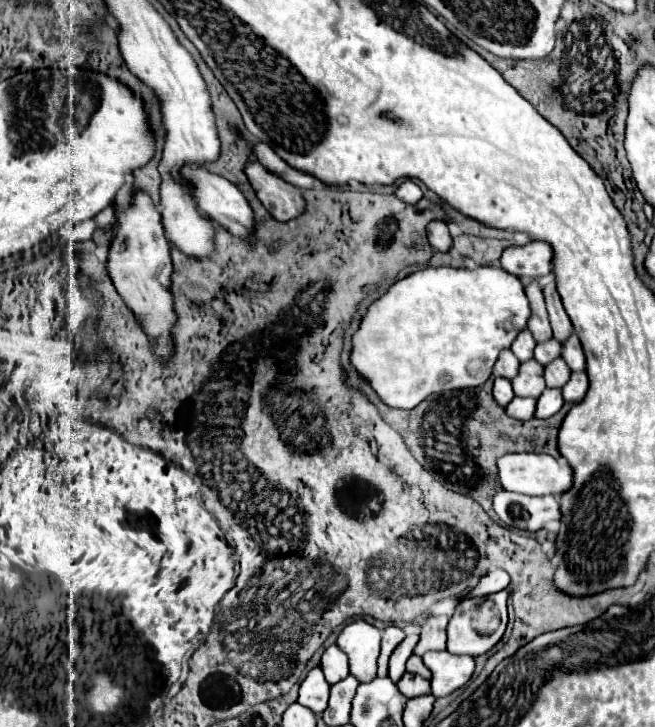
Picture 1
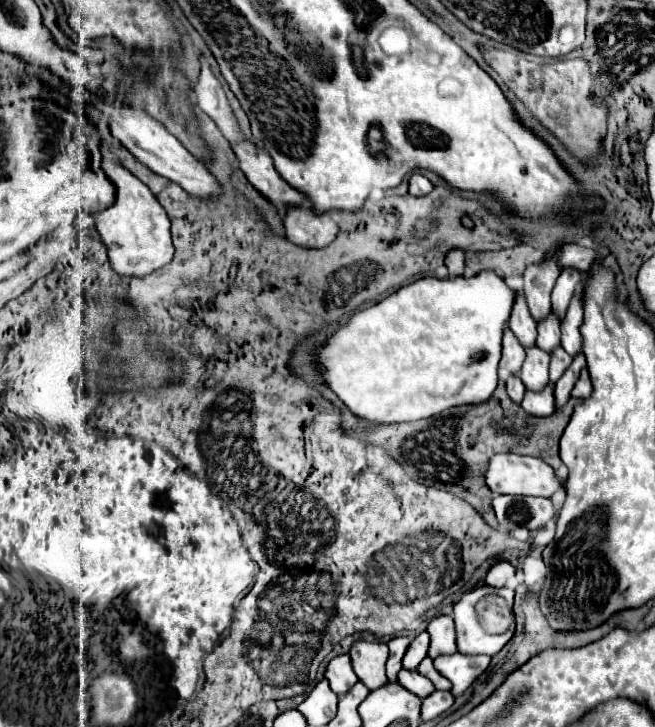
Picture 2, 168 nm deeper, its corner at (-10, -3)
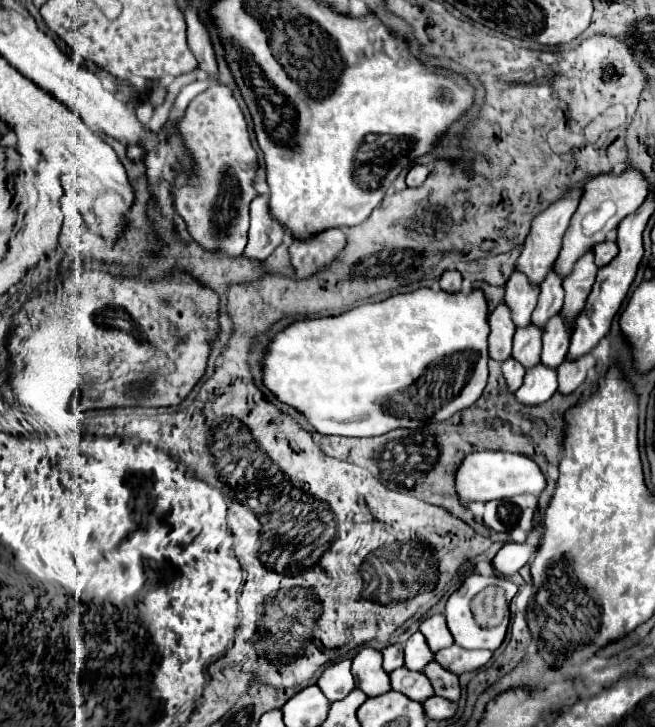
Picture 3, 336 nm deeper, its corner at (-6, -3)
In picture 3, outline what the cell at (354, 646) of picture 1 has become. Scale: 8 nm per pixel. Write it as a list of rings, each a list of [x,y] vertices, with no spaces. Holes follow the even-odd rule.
[[[363,647],[353,657],[351,671],[353,671],[357,687],[369,697],[383,695],[383,693],[387,693],[387,689],[391,689],[389,675],[381,667],[381,651],[377,651],[377,649]]]

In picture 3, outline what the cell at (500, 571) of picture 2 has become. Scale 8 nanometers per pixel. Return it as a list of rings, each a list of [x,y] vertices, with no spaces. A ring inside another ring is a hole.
[[[535,523],[533,531],[527,533],[527,541],[525,543],[521,543],[521,545],[519,543],[503,545],[501,551],[493,559],[495,575],[509,577],[509,575],[517,573],[529,561],[529,555],[539,545],[539,539],[541,539],[541,525]]]

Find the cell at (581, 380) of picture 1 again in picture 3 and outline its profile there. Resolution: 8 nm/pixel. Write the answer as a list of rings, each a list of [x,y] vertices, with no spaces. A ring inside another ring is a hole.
[[[583,355],[579,357],[577,361],[563,361],[557,369],[557,375],[559,375],[559,393],[563,395],[569,395],[573,393],[575,389],[579,389],[585,379],[587,379],[587,371],[595,365],[595,359],[593,355]]]

